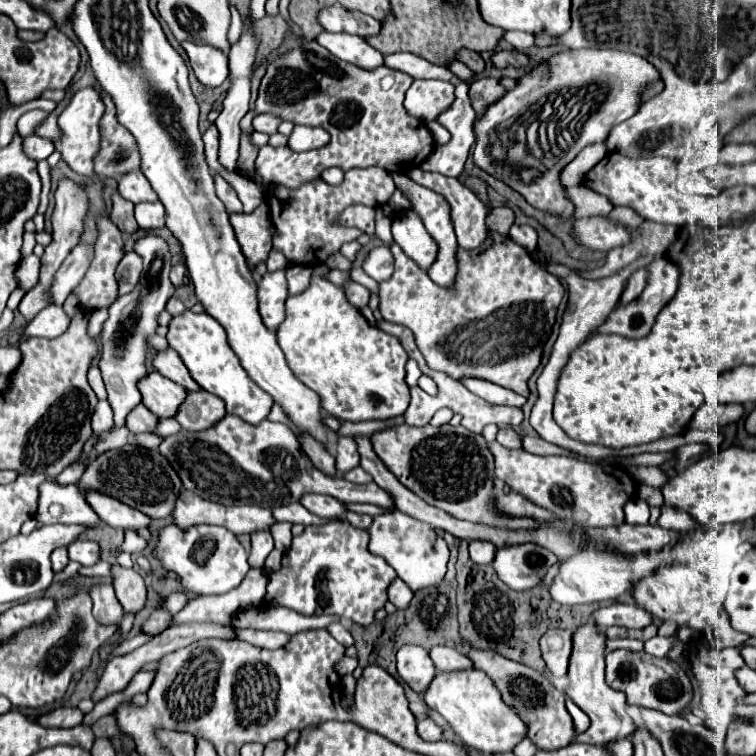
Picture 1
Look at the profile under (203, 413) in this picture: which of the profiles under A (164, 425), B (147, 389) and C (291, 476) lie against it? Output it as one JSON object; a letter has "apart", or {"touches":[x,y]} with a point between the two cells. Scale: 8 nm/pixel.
{"A":{"touches":[178,422]},"B":{"touches":[181,403]},"C":{"touches":[206,428]}}

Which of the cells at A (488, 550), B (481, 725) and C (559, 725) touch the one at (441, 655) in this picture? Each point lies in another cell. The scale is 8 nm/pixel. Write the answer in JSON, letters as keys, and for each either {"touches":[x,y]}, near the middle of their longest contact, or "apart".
{"A":"apart","B":{"touches":[454,670]},"C":{"touches":[468,658]}}

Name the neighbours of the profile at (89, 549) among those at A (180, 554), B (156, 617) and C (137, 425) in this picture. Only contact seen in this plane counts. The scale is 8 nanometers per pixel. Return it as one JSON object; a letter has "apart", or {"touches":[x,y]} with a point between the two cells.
{"A":"apart","B":"apart","C":"apart"}

